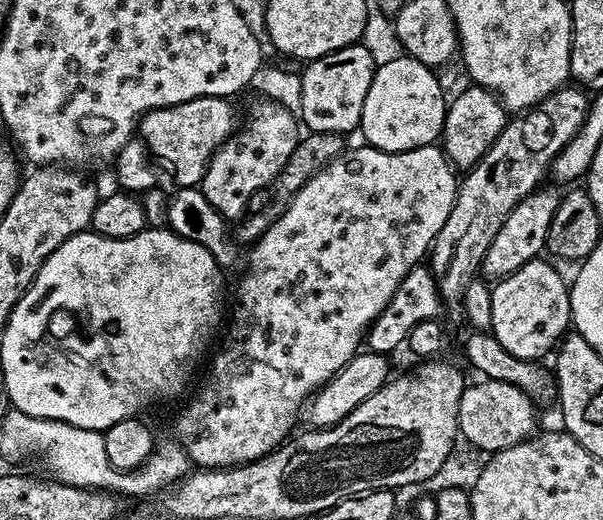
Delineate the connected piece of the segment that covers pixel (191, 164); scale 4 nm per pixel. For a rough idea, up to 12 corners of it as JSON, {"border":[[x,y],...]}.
{"border":[[221,96],[155,108],[138,135],[196,187],[236,131]]}

